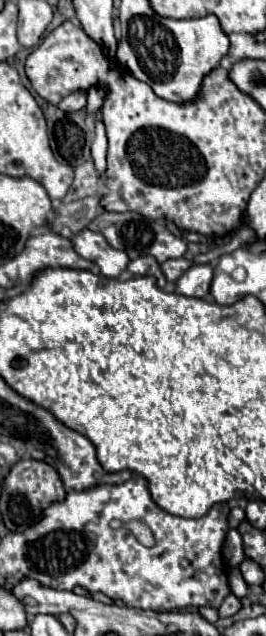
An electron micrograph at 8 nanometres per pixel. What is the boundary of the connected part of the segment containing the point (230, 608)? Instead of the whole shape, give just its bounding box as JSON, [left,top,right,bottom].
[219,593,241,617]

